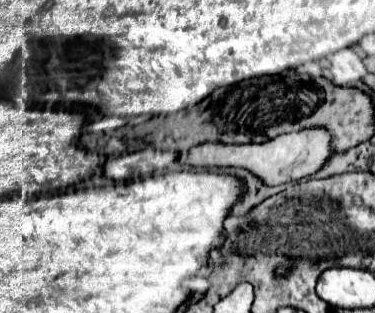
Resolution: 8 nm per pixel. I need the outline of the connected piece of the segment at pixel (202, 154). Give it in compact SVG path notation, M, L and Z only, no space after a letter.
M304 129L298 133L286 133L266 143L252 145L222 145L222 143L202 143L192 147L180 159L192 167L240 167L254 173L264 185L286 183L292 179L308 177L316 173L332 155L330 135L324 129Z

